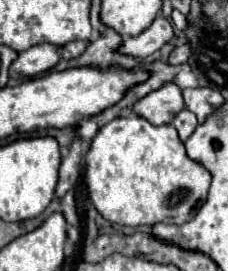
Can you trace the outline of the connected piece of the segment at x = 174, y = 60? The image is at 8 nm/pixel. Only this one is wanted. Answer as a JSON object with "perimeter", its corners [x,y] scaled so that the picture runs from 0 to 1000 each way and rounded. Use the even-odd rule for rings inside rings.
{"perimeter":[[[789,166],[789,173],[772,173],[772,181],[746,196],[737,232],[754,232],[754,240],[816,232],[816,225],[825,225],[825,203],[833,203],[833,166]]]}

